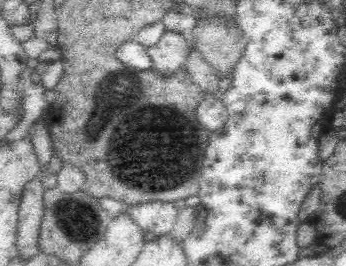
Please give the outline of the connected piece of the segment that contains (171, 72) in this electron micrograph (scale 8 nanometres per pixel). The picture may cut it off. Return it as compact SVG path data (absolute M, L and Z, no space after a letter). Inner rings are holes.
M167 30L152 47L146 48L151 71L164 77L174 76L183 69L188 57L185 34Z

